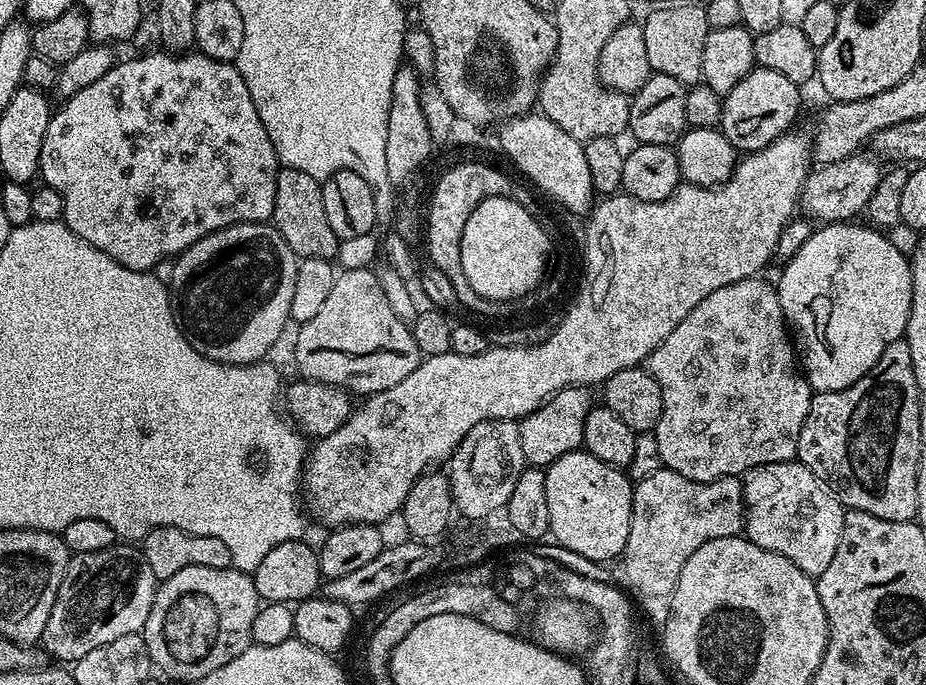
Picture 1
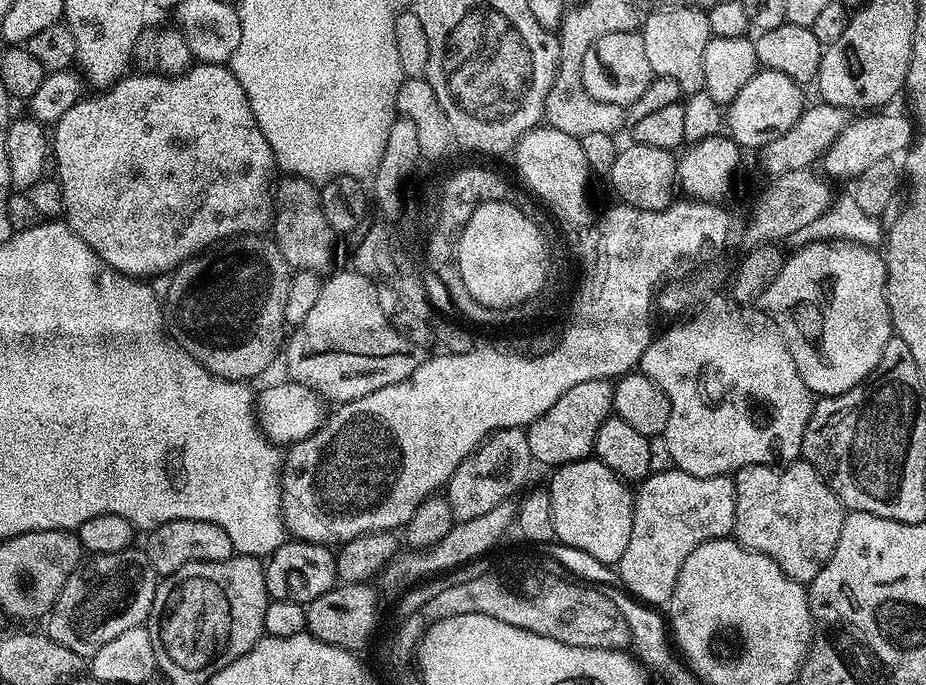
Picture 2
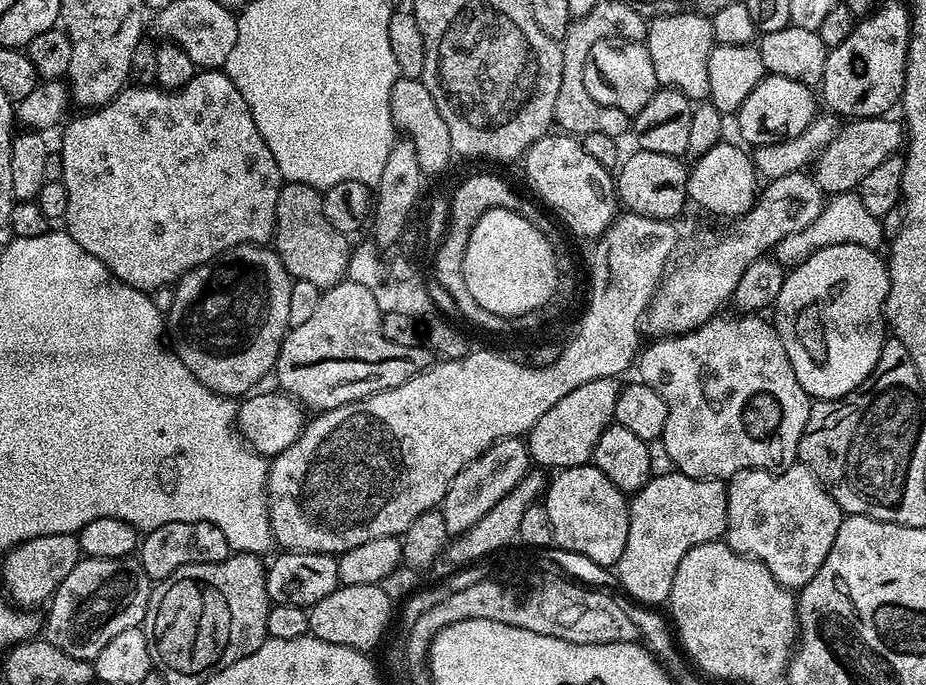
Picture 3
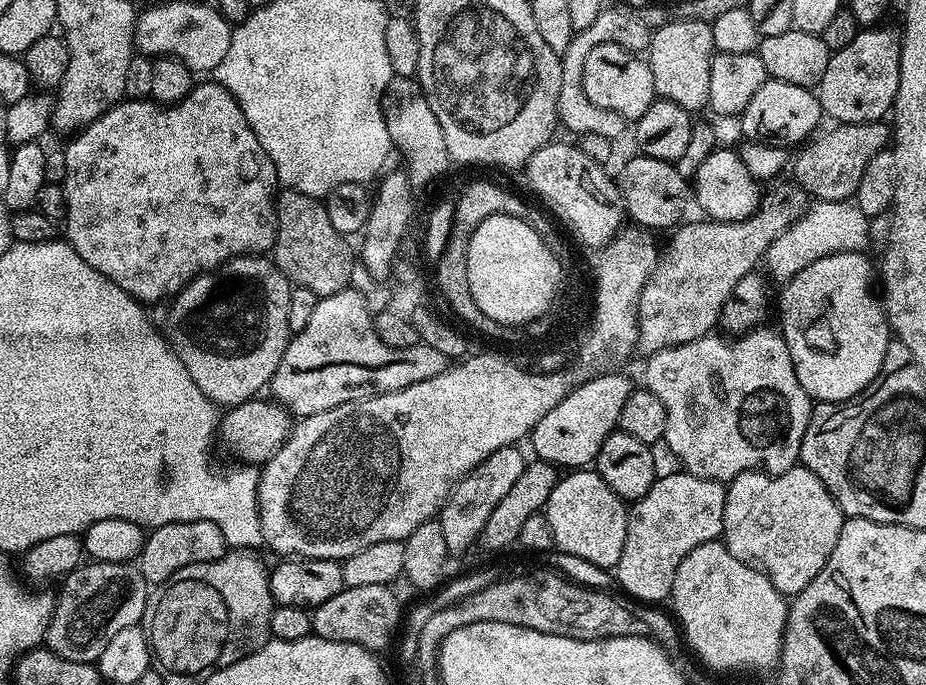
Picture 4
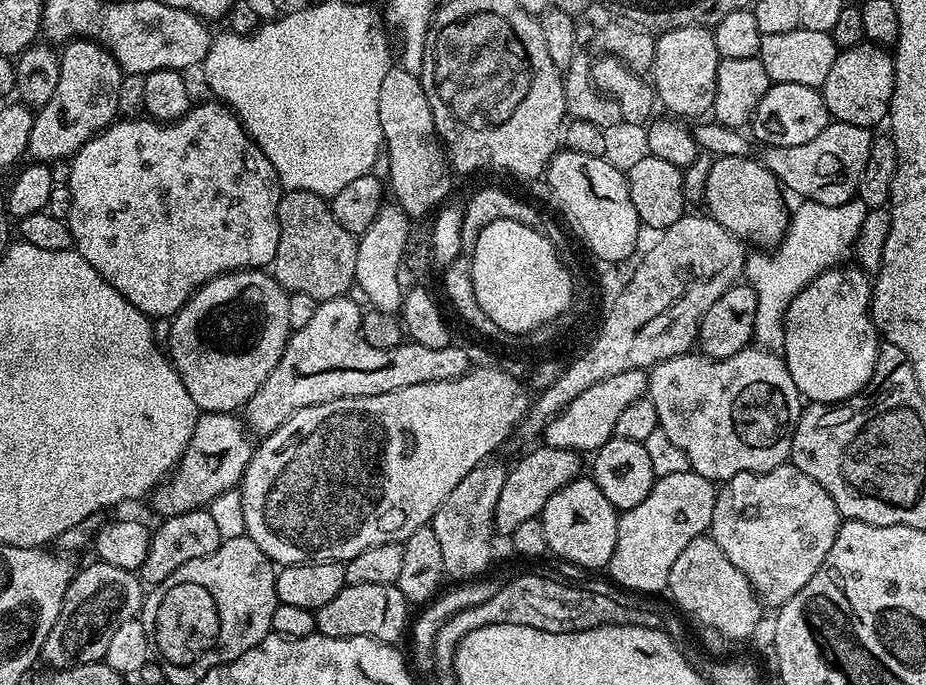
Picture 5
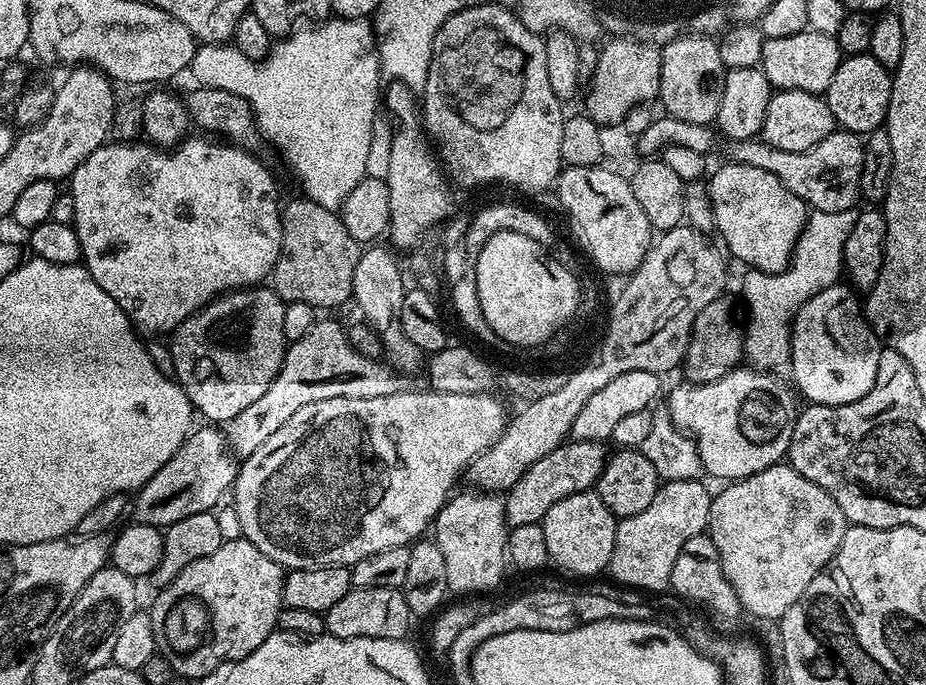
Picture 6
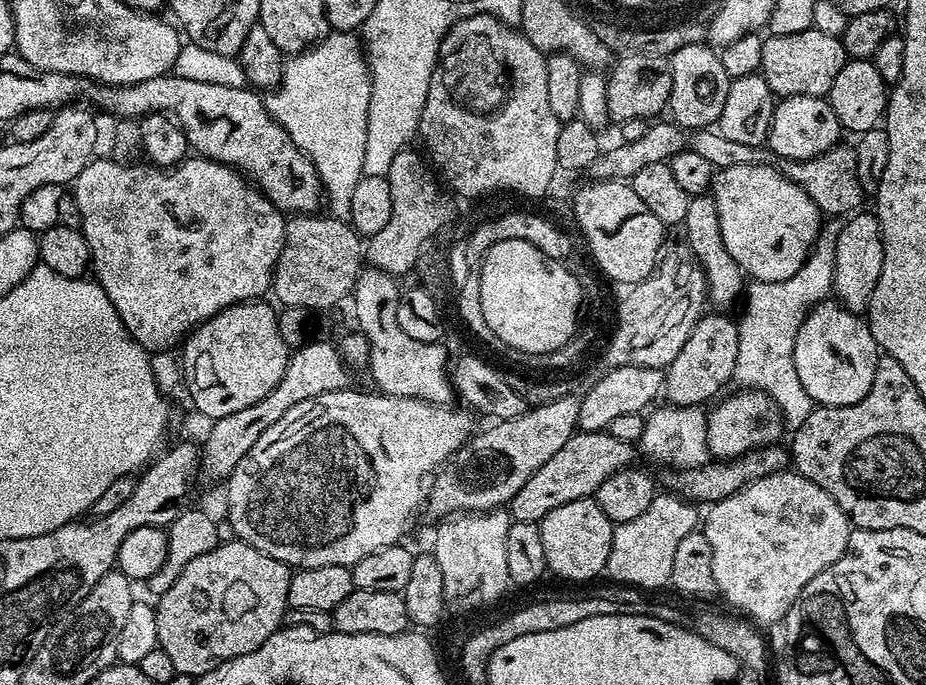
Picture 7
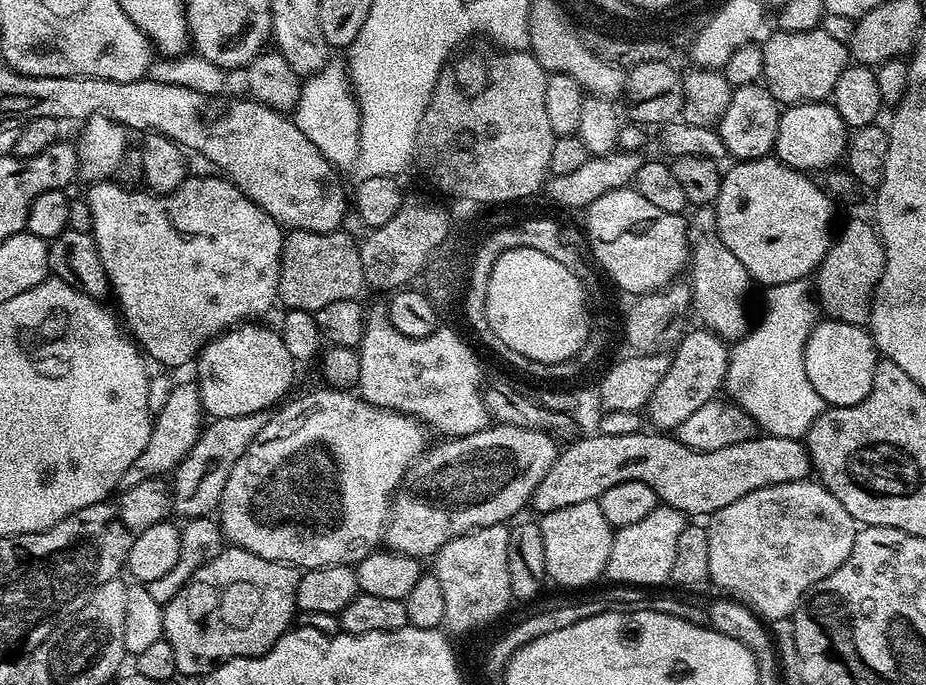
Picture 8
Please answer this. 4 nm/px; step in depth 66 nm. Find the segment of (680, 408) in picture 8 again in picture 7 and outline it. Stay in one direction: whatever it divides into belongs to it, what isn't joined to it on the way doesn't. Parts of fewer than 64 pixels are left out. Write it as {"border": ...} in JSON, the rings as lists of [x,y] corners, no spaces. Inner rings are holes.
{"border":[[[710,312],[704,315],[701,315],[698,323],[695,324],[694,330],[690,332],[689,338],[686,338],[685,345],[682,346],[681,350],[678,352],[676,358],[674,358],[673,362],[668,365],[665,371],[665,387],[664,394],[665,397],[668,396],[669,400],[667,400],[671,405],[675,407],[697,407],[703,405],[704,401],[714,397],[728,382],[733,379],[733,376],[736,373],[736,364],[737,364],[737,354],[738,354],[738,328],[739,325],[732,319],[732,321],[726,317],[728,315],[720,313],[720,312]]]}

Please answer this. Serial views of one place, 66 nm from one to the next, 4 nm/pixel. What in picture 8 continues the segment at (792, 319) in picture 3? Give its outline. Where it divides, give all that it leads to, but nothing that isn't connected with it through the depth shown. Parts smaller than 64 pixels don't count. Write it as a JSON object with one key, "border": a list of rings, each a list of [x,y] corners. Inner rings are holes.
{"border":[[[831,318],[821,319],[813,326],[804,347],[806,378],[810,378],[814,390],[822,394],[825,405],[837,408],[854,406],[870,394],[877,359],[876,343],[867,327]]]}

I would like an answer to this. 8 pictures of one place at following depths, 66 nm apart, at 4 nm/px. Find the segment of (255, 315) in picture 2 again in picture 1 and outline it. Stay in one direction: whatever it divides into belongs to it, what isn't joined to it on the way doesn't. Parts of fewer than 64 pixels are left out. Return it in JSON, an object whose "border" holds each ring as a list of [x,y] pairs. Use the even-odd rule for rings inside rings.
{"border":[[[271,222],[227,224],[224,228],[206,234],[206,238],[198,238],[198,242],[194,242],[194,246],[190,246],[185,252],[181,252],[179,256],[175,257],[174,261],[173,278],[170,283],[172,314],[176,317],[176,325],[184,331],[184,336],[190,342],[190,346],[194,346],[194,350],[198,350],[198,354],[202,354],[214,362],[222,362],[223,364],[261,363],[267,357],[264,355],[279,342],[284,327],[290,324],[290,301],[294,299],[294,278],[296,277],[298,263],[298,257],[294,254],[294,250],[290,250],[286,238],[282,238],[282,234],[277,230],[275,224]]]}

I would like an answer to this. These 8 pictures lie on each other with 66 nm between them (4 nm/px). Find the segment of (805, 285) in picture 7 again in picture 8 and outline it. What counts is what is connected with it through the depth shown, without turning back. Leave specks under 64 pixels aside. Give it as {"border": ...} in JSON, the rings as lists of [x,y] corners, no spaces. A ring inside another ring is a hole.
{"border":[[[807,279],[773,284],[765,292],[760,321],[731,345],[723,387],[731,403],[750,414],[757,429],[770,436],[798,440],[807,437],[826,407],[822,394],[806,378],[804,361],[804,347],[818,322],[818,301]]]}

